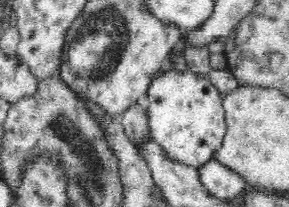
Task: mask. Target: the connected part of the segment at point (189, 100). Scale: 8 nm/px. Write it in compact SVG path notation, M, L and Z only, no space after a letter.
M160 69L151 80L146 92L150 136L171 160L201 168L221 146L226 132L226 116L223 96L213 88L207 74L195 74L191 70Z

